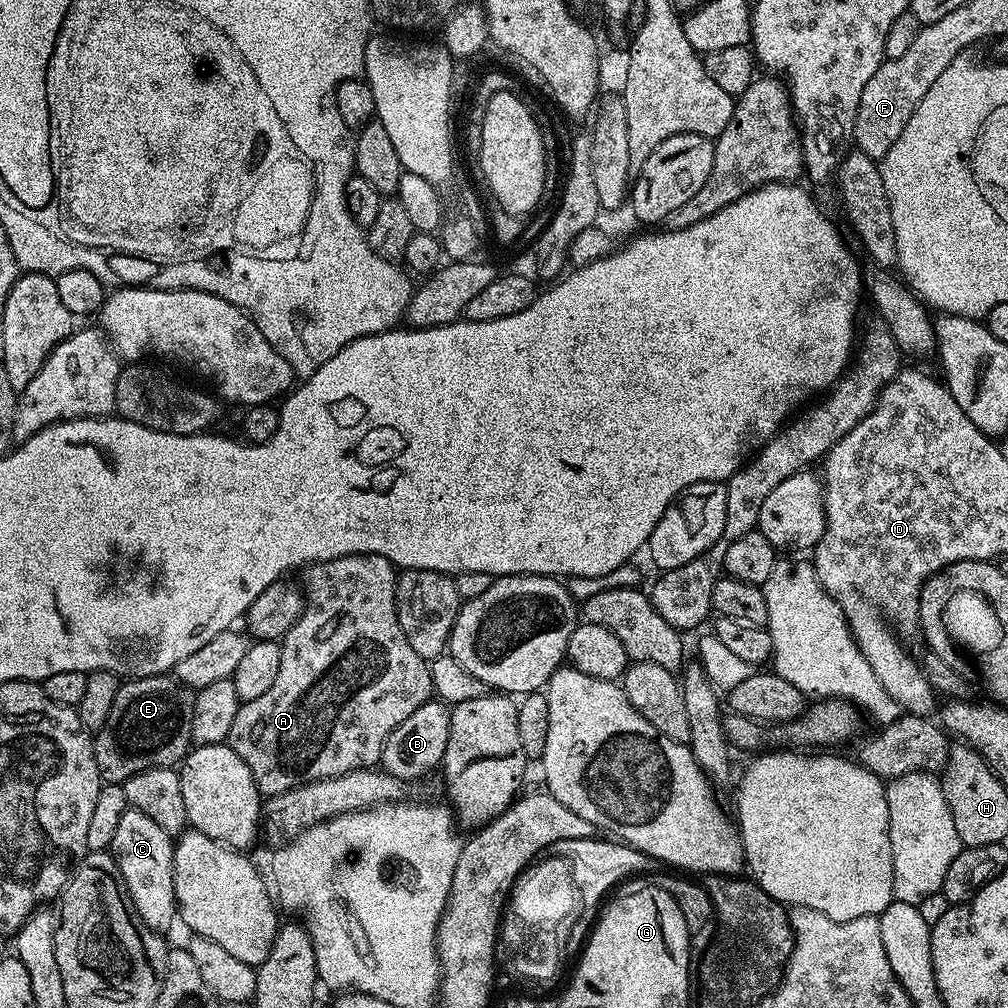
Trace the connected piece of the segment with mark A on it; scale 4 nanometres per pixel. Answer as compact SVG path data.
M354 554L327 560L325 564L313 564L304 574L305 585L303 584L303 587L306 589L304 612L279 641L278 678L274 678L274 686L270 686L270 690L266 690L266 694L241 703L238 714L234 718L234 726L230 726L230 734L226 741L234 750L234 754L238 754L238 758L242 758L242 762L246 762L246 766L250 766L250 774L254 778L257 788L260 789L261 797L264 798L281 796L283 792L290 791L298 784L338 778L359 768L376 768L380 764L380 755L388 735L399 724L406 722L406 718L410 718L410 714L414 714L414 710L418 710L418 706L422 706L434 696L429 661L421 658L414 651L414 646L410 646L410 642L406 642L406 634L402 634L402 630L398 626L398 614L396 613L398 569L395 564L378 554Z

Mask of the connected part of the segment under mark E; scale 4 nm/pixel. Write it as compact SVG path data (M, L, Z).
M168 674L141 676L121 683L114 698L114 706L110 706L110 718L106 718L106 726L102 726L94 736L96 765L100 771L101 781L123 784L142 770L176 768L188 755L192 744L192 715L195 701L193 689L185 688L179 680Z

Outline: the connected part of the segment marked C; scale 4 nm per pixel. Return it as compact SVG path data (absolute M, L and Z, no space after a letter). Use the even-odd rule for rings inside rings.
M127 808L118 822L110 849L120 871L122 886L132 899L138 918L152 932L167 933L167 928L177 923L176 899L174 898L174 836L162 830L158 822L146 818L136 808Z

